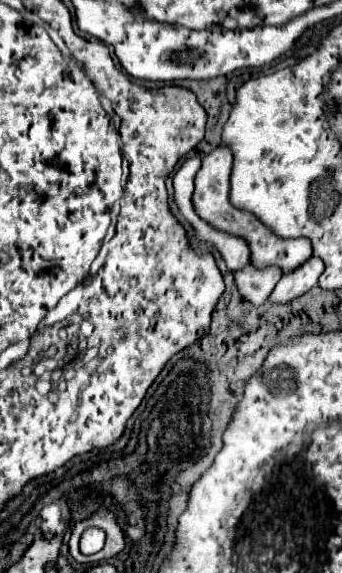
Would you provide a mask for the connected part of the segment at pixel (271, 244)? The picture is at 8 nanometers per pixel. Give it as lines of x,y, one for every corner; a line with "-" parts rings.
221,146
203,158
203,164
195,176
195,192
193,192
195,212
199,214
199,218
203,218
213,228
217,228
225,234
233,234
233,236
243,238
249,244
251,264
255,268
277,266
283,274
297,270
299,266
303,266
307,262
307,258
311,258
311,244
307,242
307,238
289,238
289,240
277,238
275,234
271,234
271,230
267,230
263,224
259,224
259,220
255,216
243,214
241,210
235,210
235,206
231,206
231,202
229,202
231,162
233,162
231,152

